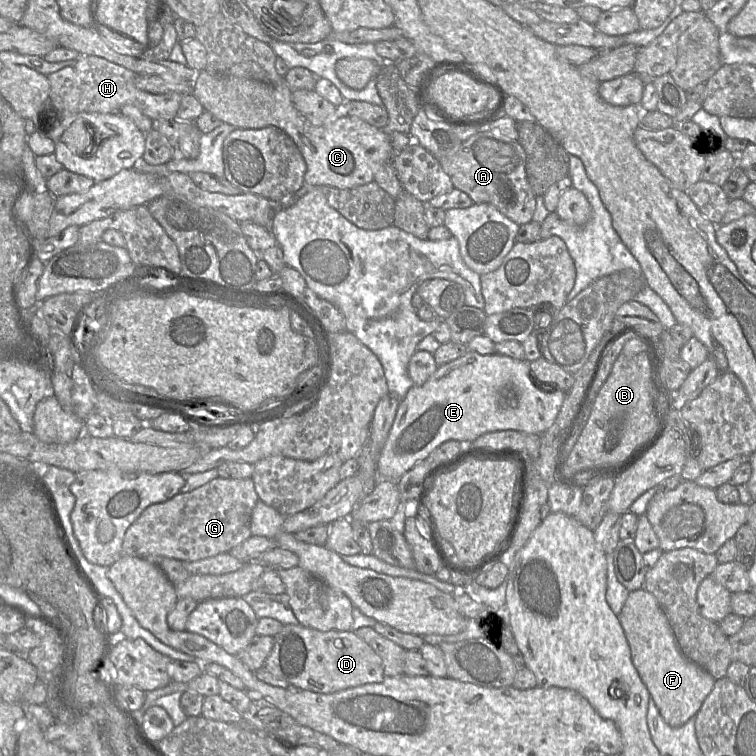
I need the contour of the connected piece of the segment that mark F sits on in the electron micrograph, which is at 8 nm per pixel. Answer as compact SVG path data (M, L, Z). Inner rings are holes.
M644 588L629 593L618 616L631 650L633 665L665 722L681 727L696 717L716 679L681 652L657 599Z

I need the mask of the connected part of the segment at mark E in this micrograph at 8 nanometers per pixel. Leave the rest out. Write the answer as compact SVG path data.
M468 350L463 356L449 362L438 366L435 373L421 386L414 385L408 391L403 400L400 401L397 413L390 429L388 438L385 445L381 451L378 460L378 481L380 479L385 479L386 481L398 481L407 471L412 469L418 462L426 460L429 455L442 443L448 440L457 440L463 444L472 443L475 439L488 432L502 431L502 430L516 430L529 434L544 434L554 423L563 401L566 397L565 392L556 389L556 385L551 385L554 390L551 393L544 392L538 389L530 379L530 362L527 360L517 360L506 355L501 355L498 353L490 355L481 355L475 351Z

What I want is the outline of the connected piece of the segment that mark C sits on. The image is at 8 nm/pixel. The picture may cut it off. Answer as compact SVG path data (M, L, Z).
M203 70L198 72L193 80L192 93L206 111L211 112L224 123L247 129L274 126L286 132L293 139L306 162L305 187L325 185L349 189L367 184L374 181L374 175L382 165L393 160L394 151L390 135L357 117L346 115L346 102L336 107L341 117L333 122L314 125L296 108L292 99L292 89L285 81L273 85L259 80L212 74Z

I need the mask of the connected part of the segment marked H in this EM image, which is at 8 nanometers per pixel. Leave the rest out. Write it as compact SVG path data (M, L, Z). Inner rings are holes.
M79 55L74 65L67 66L48 75L53 117L57 111L70 113L119 113L124 105L137 107L152 120L175 119L183 95L178 92L152 94L138 89L134 79L138 74L104 58Z

